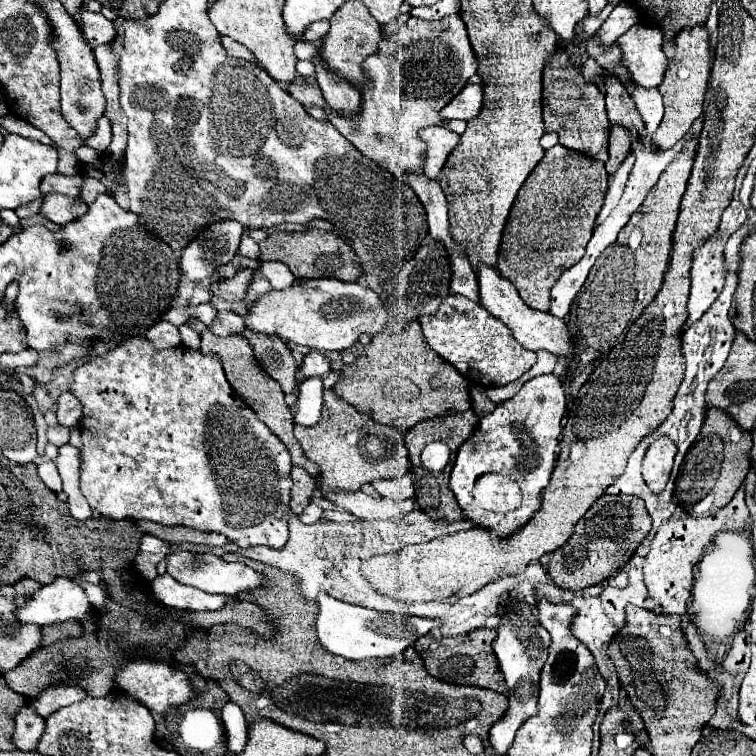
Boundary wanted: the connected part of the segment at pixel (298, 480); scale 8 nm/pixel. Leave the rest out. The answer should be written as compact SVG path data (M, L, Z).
M292 466L292 472L290 472L290 478L294 482L292 486L292 500L290 500L290 510L294 514L302 514L304 506L310 504L312 500L312 494L316 490L316 480L314 476L310 476L304 468L298 468L298 466Z

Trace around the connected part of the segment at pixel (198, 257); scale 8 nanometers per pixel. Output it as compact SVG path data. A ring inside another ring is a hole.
M228 220L228 222L218 222L206 230L202 230L198 234L198 238L194 242L190 242L186 246L186 250L182 250L182 258L180 258L180 268L182 268L182 280L180 280L180 292L178 292L178 298L176 298L176 304L178 306L186 306L188 304L188 298L192 296L192 290L194 290L194 284L198 280L204 280L204 278L210 278L222 264L228 264L234 254L238 252L238 244L240 244L240 238L242 238L242 232L244 228L234 222L234 220Z

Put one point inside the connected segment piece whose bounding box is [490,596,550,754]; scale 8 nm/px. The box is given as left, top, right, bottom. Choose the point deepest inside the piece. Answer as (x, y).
(521, 644)

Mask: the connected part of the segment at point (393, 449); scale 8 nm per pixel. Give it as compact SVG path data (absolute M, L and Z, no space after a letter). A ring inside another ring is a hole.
M324 390L320 422L310 428L296 426L294 436L300 442L304 456L320 468L322 496L328 492L358 492L362 484L370 484L378 478L398 478L412 468L404 434L392 426L376 424L370 416L360 414L346 400L338 398L334 390Z

